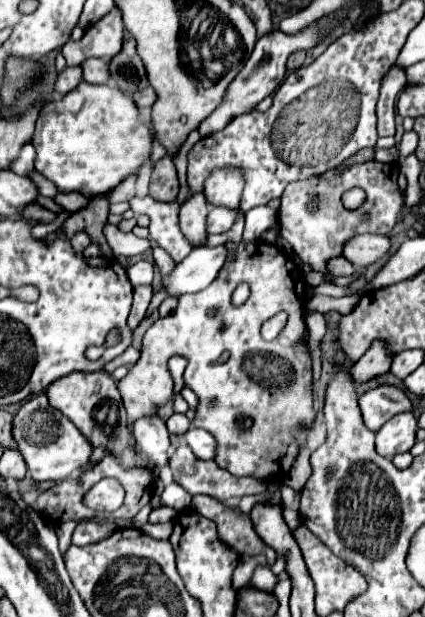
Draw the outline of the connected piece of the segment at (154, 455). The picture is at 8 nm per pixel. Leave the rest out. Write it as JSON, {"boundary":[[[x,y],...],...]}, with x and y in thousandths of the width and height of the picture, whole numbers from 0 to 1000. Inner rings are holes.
{"boundary":[[[339,676],[315,686],[315,708],[329,721],[329,731],[362,757],[362,776],[395,754],[400,702],[376,676]]]}

